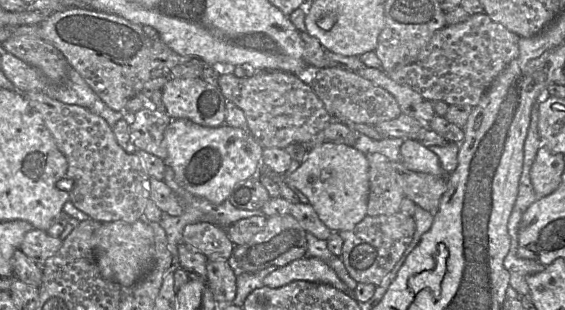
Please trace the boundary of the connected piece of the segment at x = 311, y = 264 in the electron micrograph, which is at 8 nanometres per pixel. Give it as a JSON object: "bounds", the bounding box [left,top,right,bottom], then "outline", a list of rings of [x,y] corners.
{"bounds":[263,256,349,292],"outline":[[[307,256],[276,268],[263,283],[267,287],[278,288],[296,280],[329,284],[342,292],[349,292],[330,266],[319,258]]]}

